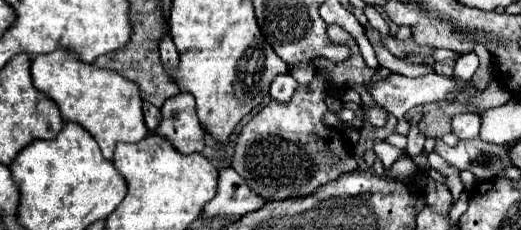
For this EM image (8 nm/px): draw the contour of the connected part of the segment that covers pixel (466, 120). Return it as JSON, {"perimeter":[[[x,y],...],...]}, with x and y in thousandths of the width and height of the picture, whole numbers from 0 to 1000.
{"perimeter":[[[883,491],[868,509],[868,578],[879,604],[910,604],[917,596],[921,561],[921,500],[914,491]]]}

